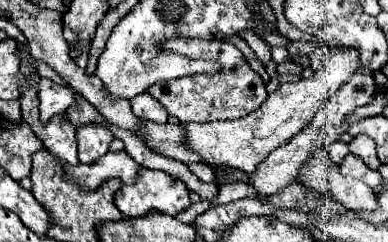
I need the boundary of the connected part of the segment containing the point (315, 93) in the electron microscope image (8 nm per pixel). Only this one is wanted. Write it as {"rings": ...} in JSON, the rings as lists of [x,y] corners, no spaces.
{"rings":[[[341,47],[341,49],[335,49],[331,53],[331,57],[327,59],[325,63],[325,69],[313,73],[313,77],[307,81],[307,79],[301,79],[299,83],[281,83],[279,89],[275,93],[271,93],[267,97],[267,101],[253,113],[249,113],[247,117],[241,117],[241,119],[233,119],[233,121],[211,121],[211,123],[183,123],[183,129],[185,129],[185,145],[199,155],[201,163],[209,165],[209,167],[221,167],[221,165],[227,165],[227,167],[237,167],[237,169],[243,169],[247,173],[255,171],[255,167],[267,159],[267,155],[275,149],[275,147],[281,147],[283,143],[291,141],[293,135],[297,135],[303,127],[307,127],[311,123],[311,119],[315,117],[315,113],[323,107],[323,103],[331,97],[331,93],[335,93],[347,79],[351,79],[351,75],[359,73],[361,71],[361,61],[359,61],[359,51],[357,49],[349,49],[349,47]]]}

